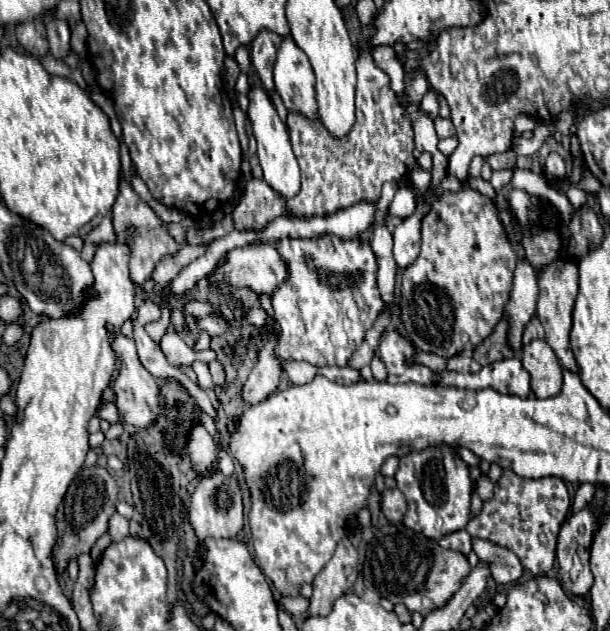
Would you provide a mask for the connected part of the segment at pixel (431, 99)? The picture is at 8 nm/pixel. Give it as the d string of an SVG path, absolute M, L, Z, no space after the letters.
M429 90L423 100L421 100L421 108L425 110L425 114L429 118L435 118L439 114L439 102L437 102L437 92L435 90Z

